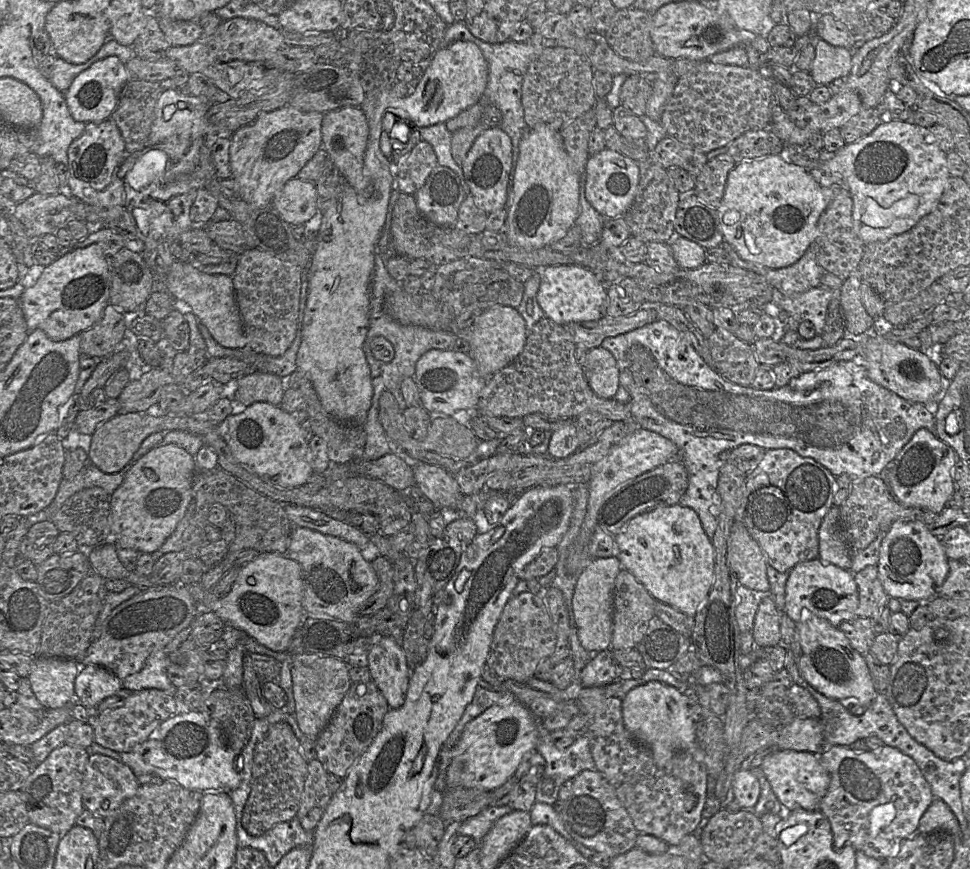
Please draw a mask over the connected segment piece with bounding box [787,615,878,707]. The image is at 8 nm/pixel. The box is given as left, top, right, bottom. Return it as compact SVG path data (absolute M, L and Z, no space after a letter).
M814 615L800 620L795 627L795 639L787 648L794 653L803 678L827 698L837 701L856 698L861 705L869 707L878 692L864 656L851 647L844 633L826 619Z

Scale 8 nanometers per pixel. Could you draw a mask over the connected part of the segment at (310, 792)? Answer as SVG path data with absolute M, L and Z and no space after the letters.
M314 758L308 762L307 777L296 818L306 831L314 831L331 800L328 787L329 773L322 763Z

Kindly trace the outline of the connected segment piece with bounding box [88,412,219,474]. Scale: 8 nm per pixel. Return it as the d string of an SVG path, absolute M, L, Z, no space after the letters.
M147 412L118 414L92 434L88 451L89 463L104 473L118 473L132 460L142 442L153 433L185 431L199 437L204 437L211 431L217 431L218 425L209 421L203 415L168 416L151 415Z

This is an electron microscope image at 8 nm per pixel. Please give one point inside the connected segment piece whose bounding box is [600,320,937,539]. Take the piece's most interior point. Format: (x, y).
(838, 416)

